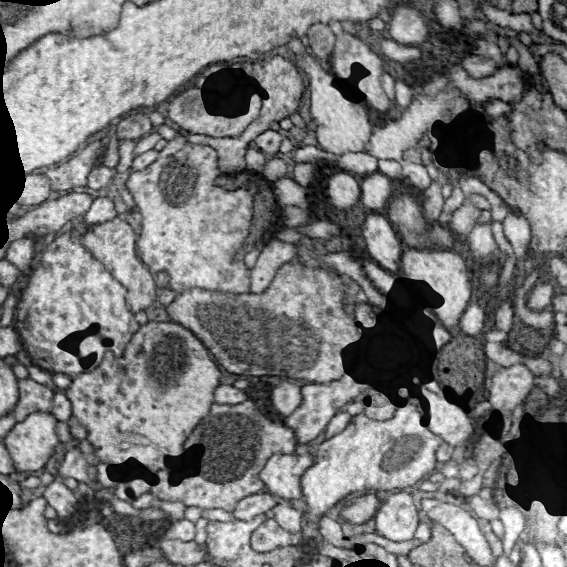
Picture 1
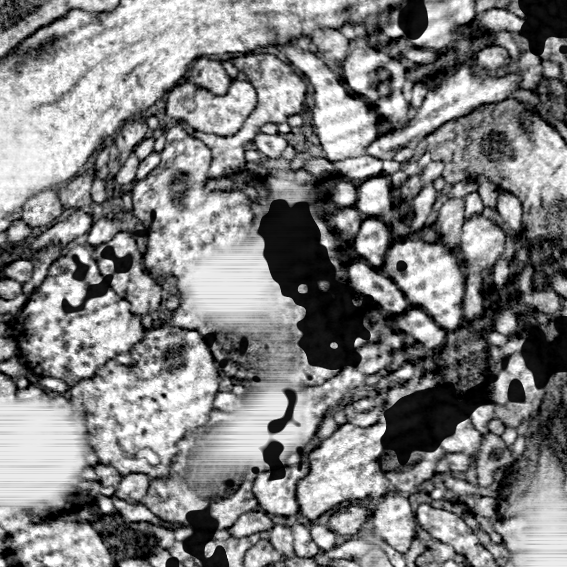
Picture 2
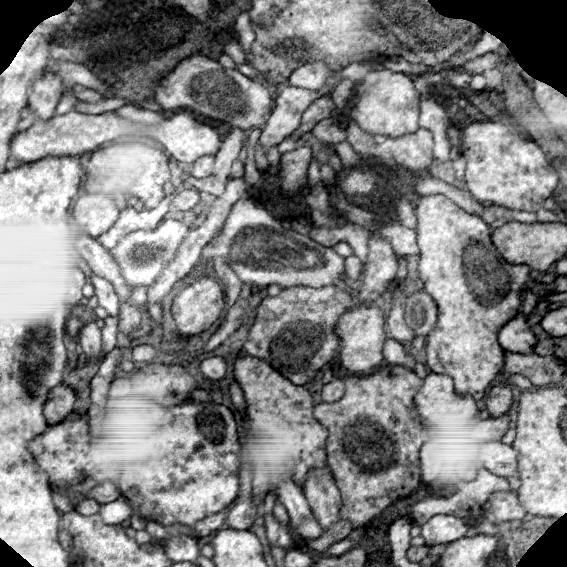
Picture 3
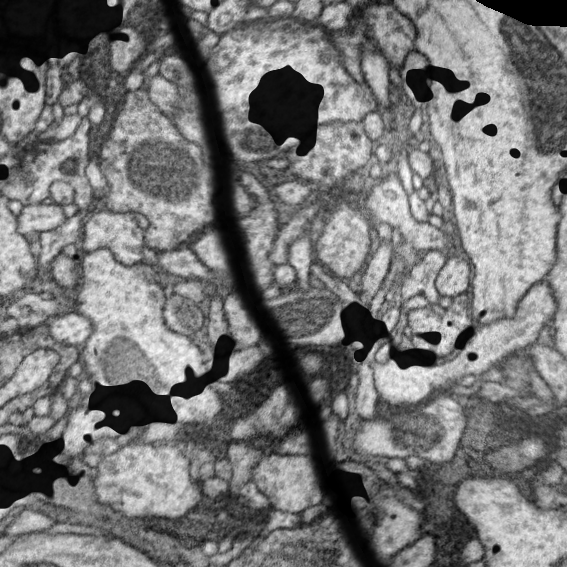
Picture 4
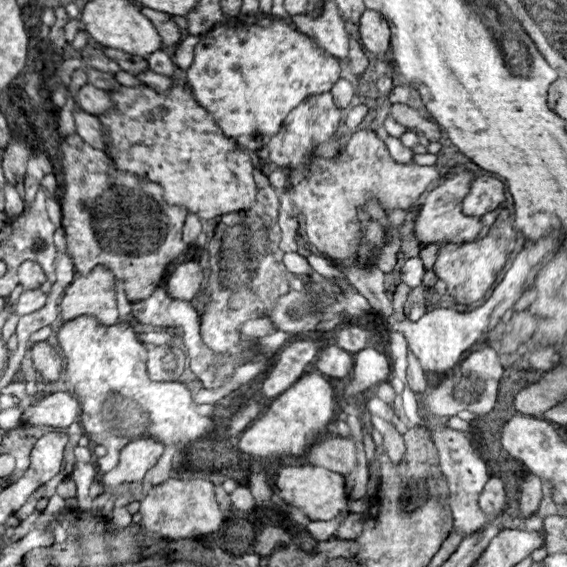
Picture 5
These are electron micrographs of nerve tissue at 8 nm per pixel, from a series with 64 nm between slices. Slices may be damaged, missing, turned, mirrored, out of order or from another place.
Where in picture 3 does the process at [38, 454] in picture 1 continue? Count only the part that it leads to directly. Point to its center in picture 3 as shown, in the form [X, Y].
[239, 557]

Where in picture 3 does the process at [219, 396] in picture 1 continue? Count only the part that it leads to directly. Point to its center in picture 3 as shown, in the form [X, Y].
[334, 391]

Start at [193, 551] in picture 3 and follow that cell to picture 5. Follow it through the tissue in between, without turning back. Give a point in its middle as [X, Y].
[202, 18]

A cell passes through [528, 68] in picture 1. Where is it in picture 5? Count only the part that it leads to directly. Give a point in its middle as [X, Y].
[530, 495]

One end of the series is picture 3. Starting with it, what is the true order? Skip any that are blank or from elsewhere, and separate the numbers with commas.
3, 4, 5, 2, 1

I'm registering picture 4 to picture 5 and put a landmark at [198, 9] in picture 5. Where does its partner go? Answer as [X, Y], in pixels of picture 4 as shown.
[226, 7]

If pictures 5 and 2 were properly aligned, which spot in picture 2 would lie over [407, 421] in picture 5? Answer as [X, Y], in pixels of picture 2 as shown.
[418, 155]

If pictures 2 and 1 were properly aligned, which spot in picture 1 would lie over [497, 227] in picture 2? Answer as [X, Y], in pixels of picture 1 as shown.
[505, 244]

